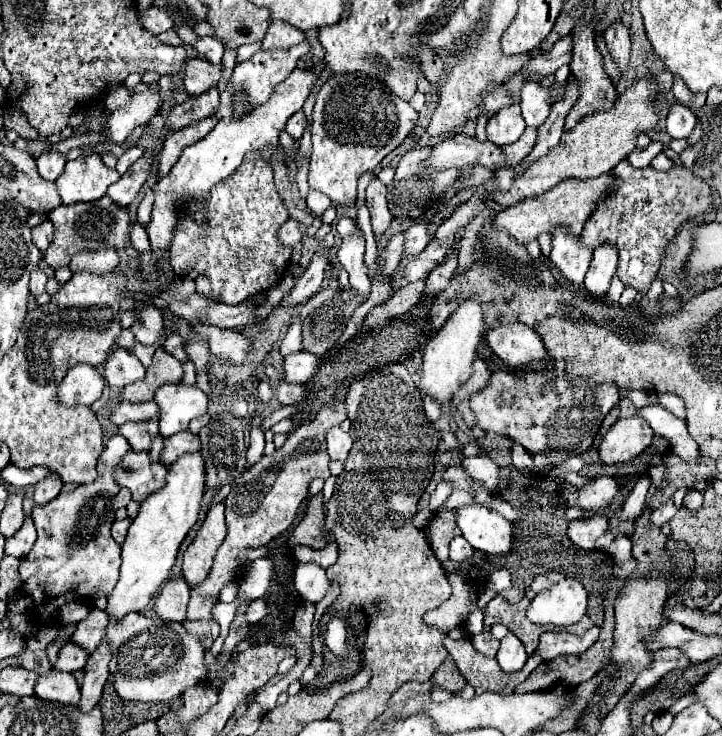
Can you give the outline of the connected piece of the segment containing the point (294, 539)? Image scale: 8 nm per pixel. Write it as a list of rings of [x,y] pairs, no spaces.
[[[315,494],[309,504],[307,504],[307,512],[303,516],[303,520],[295,526],[293,536],[289,540],[289,546],[309,546],[313,550],[321,550],[327,546],[327,538],[323,534],[323,518],[325,518],[325,510],[323,510],[323,494]]]

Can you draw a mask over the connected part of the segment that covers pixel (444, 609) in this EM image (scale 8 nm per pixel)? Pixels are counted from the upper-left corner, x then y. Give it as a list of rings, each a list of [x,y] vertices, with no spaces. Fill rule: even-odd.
[[[449,574],[449,584],[453,588],[449,600],[445,600],[439,608],[429,610],[423,620],[431,626],[437,626],[441,632],[449,632],[453,628],[465,626],[471,606],[471,594],[459,574]]]

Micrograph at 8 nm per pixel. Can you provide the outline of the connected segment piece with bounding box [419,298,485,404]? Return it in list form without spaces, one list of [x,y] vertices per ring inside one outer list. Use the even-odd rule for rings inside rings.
[[[471,298],[465,300],[447,324],[433,336],[433,340],[427,342],[423,350],[423,368],[421,368],[421,380],[419,380],[419,390],[423,396],[429,396],[431,400],[443,404],[451,402],[455,392],[461,388],[471,378],[471,364],[477,356],[477,346],[483,336],[483,314],[481,314],[481,304],[479,300]]]

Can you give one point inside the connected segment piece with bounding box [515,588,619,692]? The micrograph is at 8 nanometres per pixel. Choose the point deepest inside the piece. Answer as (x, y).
(572, 670)

